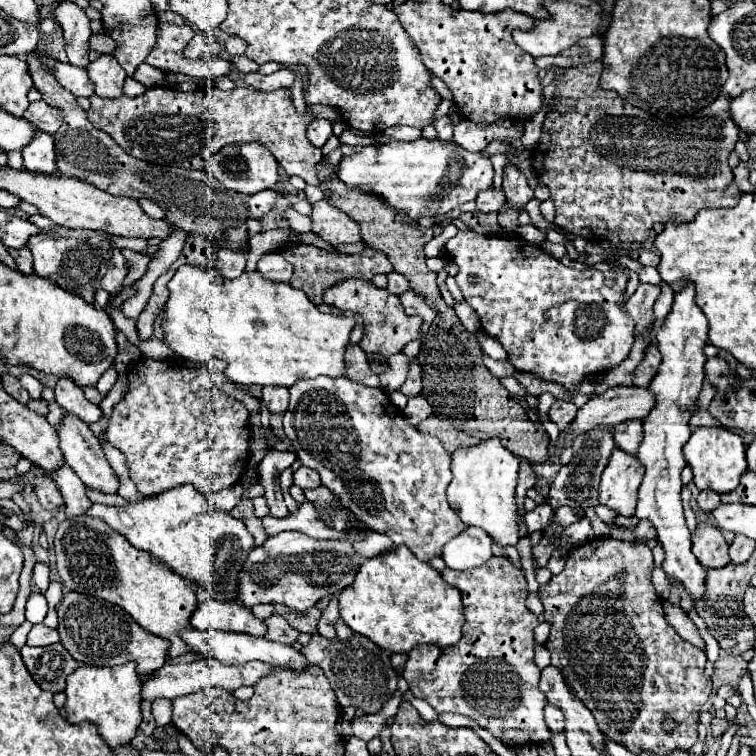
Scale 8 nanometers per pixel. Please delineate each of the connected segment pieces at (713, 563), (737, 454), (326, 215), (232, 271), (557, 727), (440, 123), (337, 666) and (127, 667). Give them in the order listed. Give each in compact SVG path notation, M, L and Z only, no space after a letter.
M708 521L696 525L696 531L692 533L692 551L706 569L724 567L730 563L728 543L724 541L722 531Z
M696 427L690 435L690 441L684 445L686 463L694 471L694 483L698 489L712 489L716 493L734 491L740 483L746 465L746 447L738 433L726 427Z
M328 201L314 203L314 211L312 211L310 219L314 223L312 231L318 233L322 239L326 239L332 245L362 241L358 223Z
M220 251L214 267L222 277L234 279L244 271L246 257L248 257L248 251Z
M546 705L544 707L544 713L546 713L546 723L548 723L548 727L556 733L556 731L562 731L564 729L564 715L562 715L562 711L558 709L558 707L554 707L554 705Z
M448 117L438 119L438 121L434 123L434 127L436 127L436 131L438 131L438 139L450 141L450 137L452 137L452 123L450 123Z
M314 633L310 635L310 641L302 647L302 655L308 663L318 665L324 671L342 707L362 709L364 713L378 713L396 691L398 675L390 663L390 653L364 635L352 633L352 637L348 637L346 641L340 641L338 637L326 639Z
M128 661L124 665L116 667L94 667L94 665L80 665L74 669L74 675L66 679L66 711L70 723L82 723L90 721L98 727L98 733L102 739L112 747L122 747L124 743L130 743L132 737L138 731L138 725L142 721L140 713L140 677L136 673L136 663Z

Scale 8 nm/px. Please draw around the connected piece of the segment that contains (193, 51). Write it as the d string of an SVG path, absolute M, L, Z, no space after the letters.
M196 33L192 37L192 41L186 45L184 55L188 59L202 59L202 57L210 57L210 55L218 55L222 51L222 45L208 33Z

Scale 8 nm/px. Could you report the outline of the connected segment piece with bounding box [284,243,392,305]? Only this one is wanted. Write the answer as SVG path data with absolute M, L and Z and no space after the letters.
M290 245L290 247L284 247L284 257L286 261L290 261L294 265L294 275L292 275L292 287L298 287L302 289L310 301L314 305L320 305L322 303L322 293L326 287L334 285L336 281L340 279L348 279L348 277L360 277L360 279L372 279L374 275L378 273L392 273L392 265L390 261L386 259L386 255L382 251L376 251L372 247L366 245L366 249L358 255L342 255L342 253L328 253L328 251L322 251L314 245Z

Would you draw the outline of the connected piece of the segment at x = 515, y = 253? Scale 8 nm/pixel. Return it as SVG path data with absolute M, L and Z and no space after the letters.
M470 229L458 231L452 239L448 239L444 253L446 259L460 267L456 283L462 289L468 305L478 313L482 331L502 343L508 353L508 361L518 371L528 371L540 379L558 381L568 391L576 391L576 383L582 379L600 373L602 369L616 367L628 357L634 343L634 319L630 319L630 315L626 315L622 309L622 293L628 281L624 271L574 271L518 235L486 237Z

